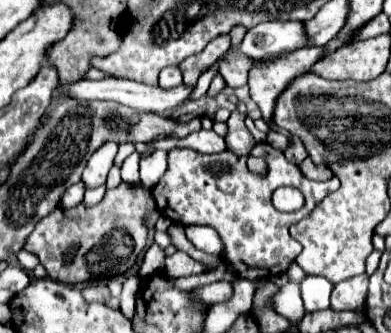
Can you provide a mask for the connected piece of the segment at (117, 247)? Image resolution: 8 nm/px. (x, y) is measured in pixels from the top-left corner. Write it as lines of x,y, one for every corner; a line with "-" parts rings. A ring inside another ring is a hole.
120,183
116,189
108,189
104,199
94,205
92,209
84,209
82,205
76,209
56,209
50,215
46,215
36,227
34,231
28,235
24,249
28,249
30,253
38,255
40,263
44,265
46,273
50,279
56,279
60,283
84,283
84,281
94,281
94,279
106,279
112,275
124,275
128,271
132,271
138,265
138,259
146,247
146,227
144,227
144,215
154,209
154,197
150,191
146,191
142,185
132,189
128,183
-
70,249
76,249
72,255
72,261
66,261
66,255

